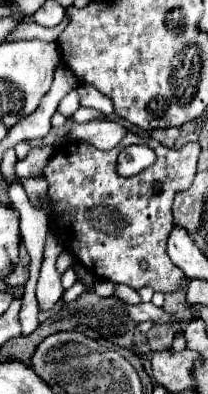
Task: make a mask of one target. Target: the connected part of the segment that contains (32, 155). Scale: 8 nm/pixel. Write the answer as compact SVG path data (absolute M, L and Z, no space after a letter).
M42 145L42 147L32 147L28 151L28 155L16 163L16 173L18 177L42 177L44 175L44 167L50 161L50 157L54 155L54 147L52 145Z

